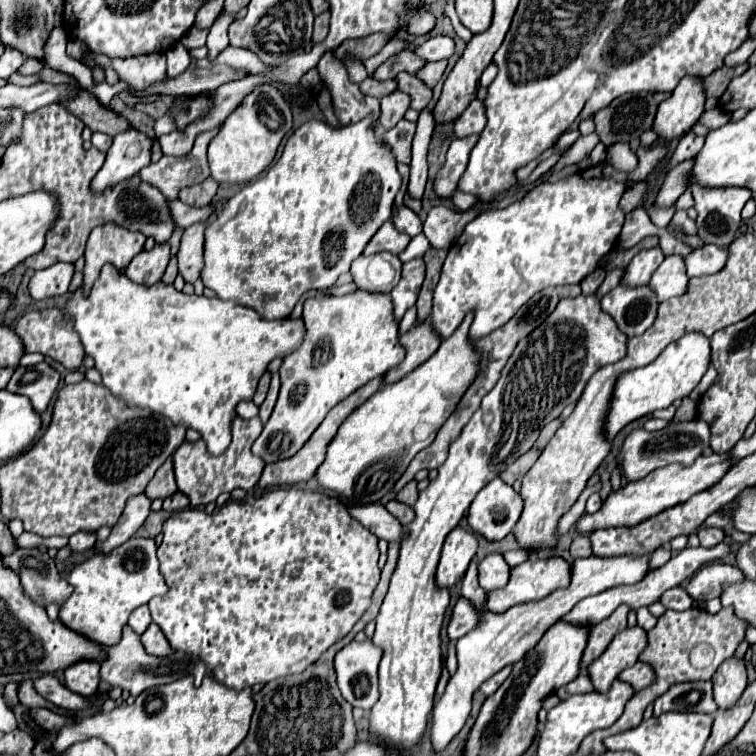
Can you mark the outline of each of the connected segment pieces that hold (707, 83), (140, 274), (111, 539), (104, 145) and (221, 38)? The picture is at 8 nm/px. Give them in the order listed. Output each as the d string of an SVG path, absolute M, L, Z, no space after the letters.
M740 64L740 66L734 66L734 68L728 68L728 66L722 66L722 68L716 68L710 76L702 76L702 84L704 84L704 94L706 96L722 96L722 92L726 90L728 82L736 76L740 76L744 70L748 68L748 64Z
M168 242L156 244L150 252L142 250L138 256L132 258L132 262L126 268L126 276L138 284L152 286L164 276L168 262L170 262L170 244Z
M142 494L142 496L132 496L132 498L126 502L124 514L120 516L118 524L112 528L112 534L108 536L106 542L96 544L96 550L106 554L106 552L110 552L112 548L116 548L116 546L124 544L126 540L130 540L130 538L136 534L136 530L144 524L144 520L148 518L148 514L150 514L150 504L152 504L152 500L150 500L146 494Z
M94 132L92 136L92 146L98 148L100 152L106 152L112 144L113 138L102 132Z
M222 10L218 14L218 18L214 20L214 24L210 26L210 32L208 32L208 58L214 58L220 50L224 50L228 46L228 26L234 22L234 14Z

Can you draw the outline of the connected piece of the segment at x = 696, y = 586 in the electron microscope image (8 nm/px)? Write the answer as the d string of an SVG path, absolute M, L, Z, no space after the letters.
M714 562L714 564L702 566L694 574L690 584L686 586L686 592L698 602L706 602L706 600L718 598L726 584L734 584L734 582L742 582L742 580L744 580L744 576L742 576L740 568Z

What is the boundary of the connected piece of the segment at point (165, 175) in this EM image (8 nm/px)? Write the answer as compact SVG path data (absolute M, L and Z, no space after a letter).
M218 128L202 132L190 154L186 156L162 156L158 162L148 164L140 172L140 180L158 188L168 200L176 200L178 192L186 186L194 186L210 176L206 148Z

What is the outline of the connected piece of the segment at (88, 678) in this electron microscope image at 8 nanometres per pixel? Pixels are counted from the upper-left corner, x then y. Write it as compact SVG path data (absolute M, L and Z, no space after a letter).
M78 660L72 668L66 668L66 686L82 696L92 696L100 684L98 672L100 664L94 664L94 660Z

